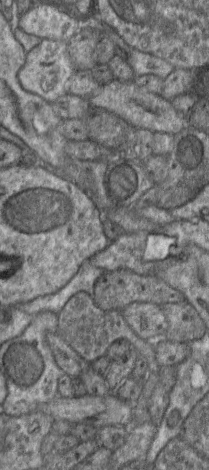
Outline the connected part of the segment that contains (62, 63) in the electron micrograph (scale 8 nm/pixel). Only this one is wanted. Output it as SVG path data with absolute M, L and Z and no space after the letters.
M42 39L39 45L35 46L26 54L26 61L18 72L18 80L24 90L34 93L52 104L59 97L68 93L69 81L75 71L76 68L74 67L68 53L67 42Z

